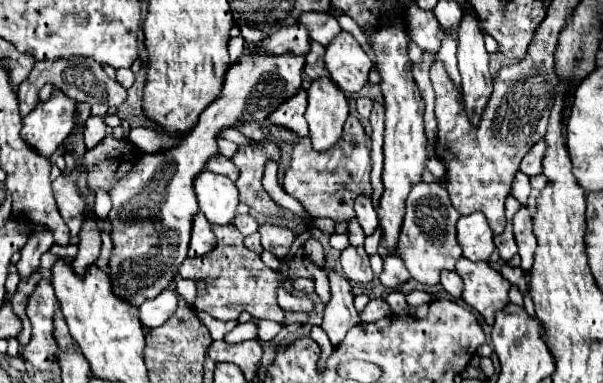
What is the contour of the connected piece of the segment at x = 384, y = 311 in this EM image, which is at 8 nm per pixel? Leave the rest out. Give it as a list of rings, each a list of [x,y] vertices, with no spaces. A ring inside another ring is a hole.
[[[373,298],[363,312],[359,312],[359,318],[361,322],[375,322],[383,316],[389,316],[391,314],[391,308],[387,306],[387,302],[383,298]]]

